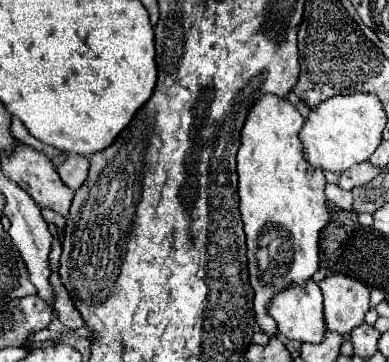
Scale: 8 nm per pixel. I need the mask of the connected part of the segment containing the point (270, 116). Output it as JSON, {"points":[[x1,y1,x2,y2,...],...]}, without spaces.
{"points":[[265,95,249,109,249,117,241,129,241,147,237,153,237,175,239,175,239,211,245,223,247,235,247,257,249,257,249,281,255,291,255,319,261,329,273,337,275,321,267,315,267,301,289,283,305,283,319,269,319,233,329,221,327,201,323,195,325,173,315,169,303,153,303,145,299,141,299,131,303,127,303,115,287,97]]}

